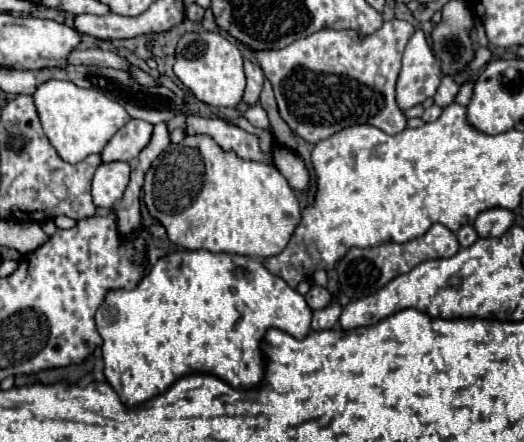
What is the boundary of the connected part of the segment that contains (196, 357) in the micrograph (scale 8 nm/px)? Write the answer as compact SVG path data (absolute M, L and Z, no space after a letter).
M196 250L196 252L170 252L162 256L150 272L142 278L142 282L134 290L110 290L104 296L104 302L96 310L96 328L98 334L102 336L102 358L104 361L104 374L110 386L114 386L116 394L122 398L124 406L136 406L140 402L146 402L162 392L166 392L180 376L192 374L192 372L206 372L222 378L224 382L230 382L234 388L250 388L256 386L262 380L262 352L260 352L260 340L262 334L268 328L278 328L294 338L304 338L310 332L310 320L312 320L312 308L306 304L304 296L298 294L294 288L290 288L282 278L266 270L266 266L250 256L240 256L240 254L212 254L208 250Z

